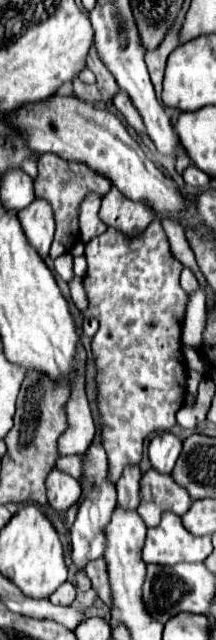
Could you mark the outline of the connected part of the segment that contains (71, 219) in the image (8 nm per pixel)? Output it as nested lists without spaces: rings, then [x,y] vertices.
[[[43,153],[37,159],[39,163],[39,175],[35,179],[35,195],[41,199],[47,199],[53,205],[57,231],[55,231],[55,243],[51,245],[49,257],[57,259],[63,253],[69,253],[71,247],[79,241],[79,205],[89,193],[105,195],[111,189],[111,183],[93,169],[87,169],[83,163],[67,163],[59,155]]]

